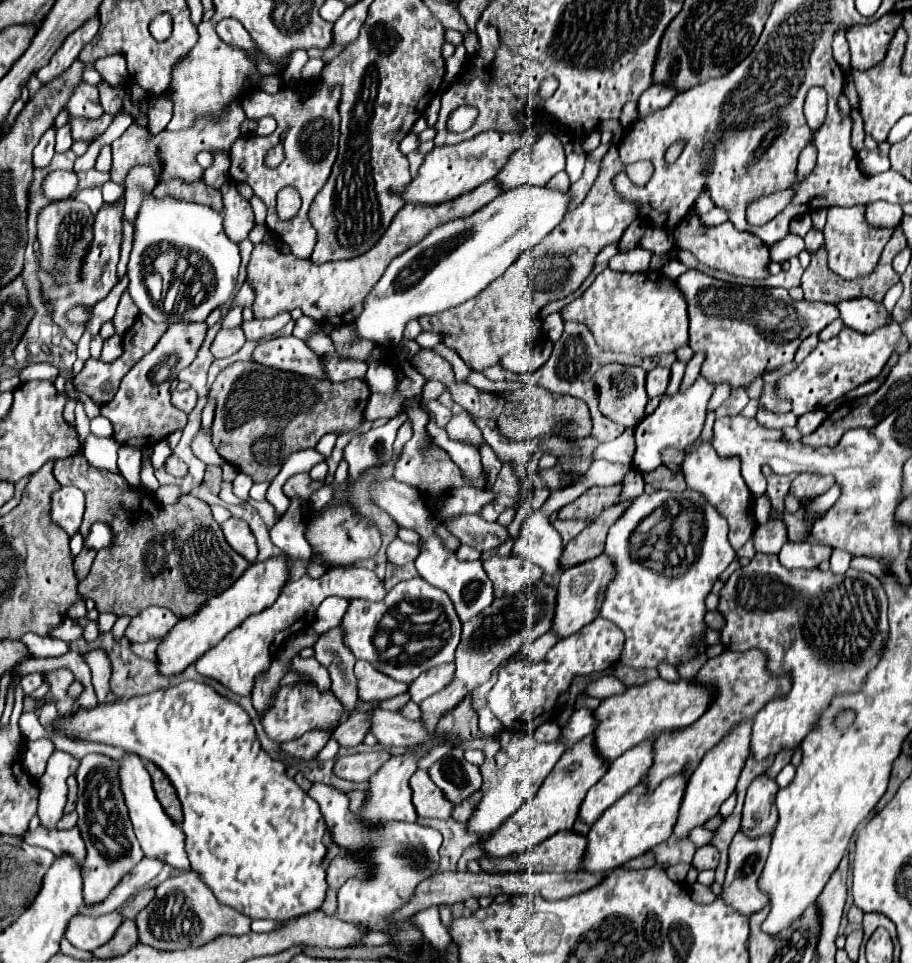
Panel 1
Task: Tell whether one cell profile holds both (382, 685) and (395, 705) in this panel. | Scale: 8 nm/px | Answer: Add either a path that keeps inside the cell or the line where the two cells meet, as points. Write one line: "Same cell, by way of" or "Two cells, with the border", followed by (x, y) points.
Two cells, with the border (379, 702), (392, 699), (393, 697), (398, 697), (399, 695), (406, 693), (408, 691)

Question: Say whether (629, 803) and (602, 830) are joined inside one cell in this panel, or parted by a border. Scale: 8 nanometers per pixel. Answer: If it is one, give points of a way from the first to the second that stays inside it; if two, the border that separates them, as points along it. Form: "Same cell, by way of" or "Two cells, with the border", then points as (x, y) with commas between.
Same cell, by way of (612, 814)

